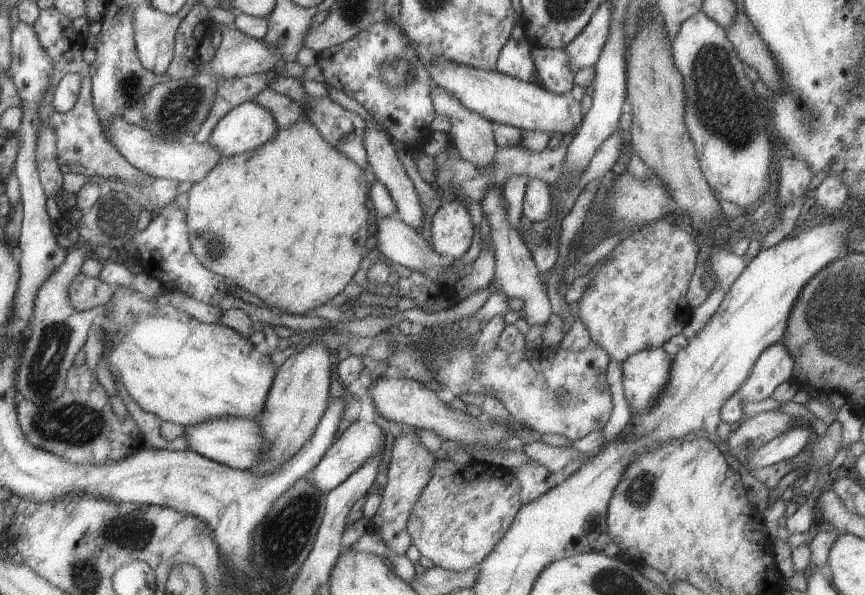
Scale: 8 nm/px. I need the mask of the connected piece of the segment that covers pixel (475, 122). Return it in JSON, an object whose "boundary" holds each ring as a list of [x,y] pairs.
{"boundary":[[[433,86],[429,91],[429,98],[437,115],[449,116],[451,127],[447,134],[459,156],[474,164],[477,169],[487,169],[497,150],[492,133],[493,124],[482,116],[467,110],[456,98],[447,94],[447,91],[442,88]]]}

